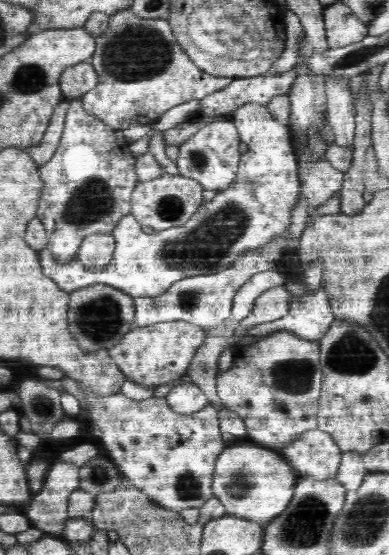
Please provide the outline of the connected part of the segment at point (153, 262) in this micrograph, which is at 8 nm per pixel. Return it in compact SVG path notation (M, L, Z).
M247 103L231 113L231 120L238 129L240 140L248 150L242 153L235 181L223 191L217 192L210 201L199 206L199 209L183 225L154 231L145 234L142 225L134 215L120 217L112 231L115 238L115 249L112 260L103 268L86 269L77 259L65 264L59 263L47 249L38 250L42 272L47 273L63 291L75 291L93 284L107 284L128 293L132 298L155 297L165 293L169 287L185 277L211 275L227 269L246 251L254 250L268 244L275 237L286 233L290 226L291 212L298 202L298 170L295 154L290 144L290 128L271 116L268 106L260 103Z

